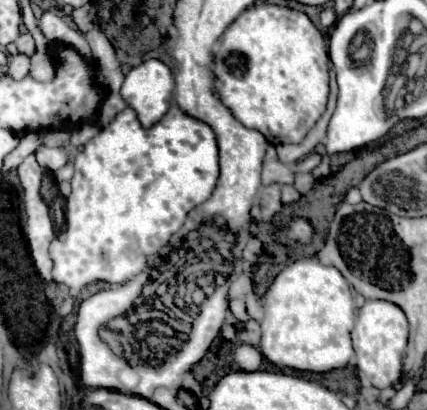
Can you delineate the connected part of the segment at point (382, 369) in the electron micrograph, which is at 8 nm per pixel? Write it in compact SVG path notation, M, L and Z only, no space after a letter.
M366 301L352 329L352 343L358 357L358 369L376 389L390 387L402 369L402 357L408 344L408 321L402 309L390 301Z

